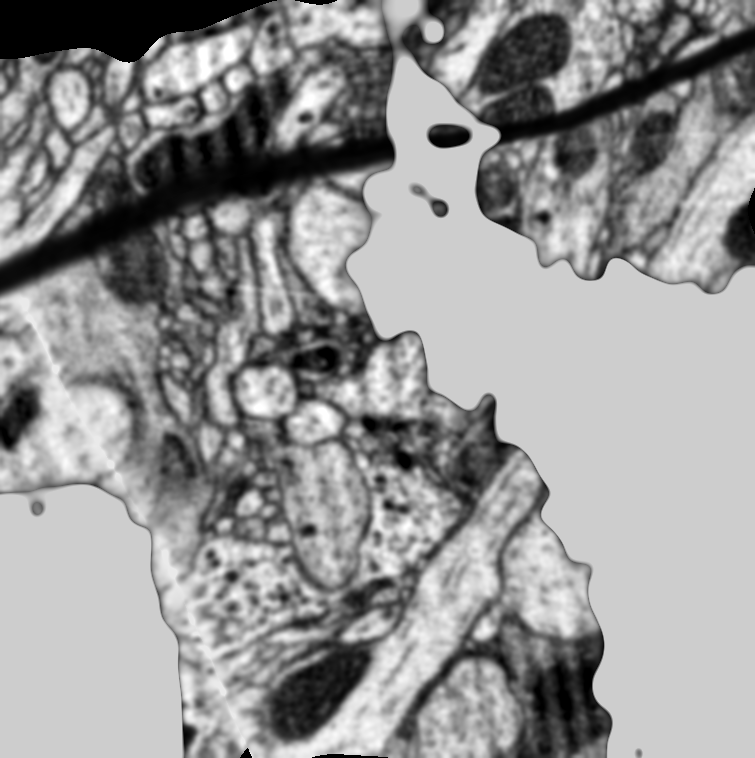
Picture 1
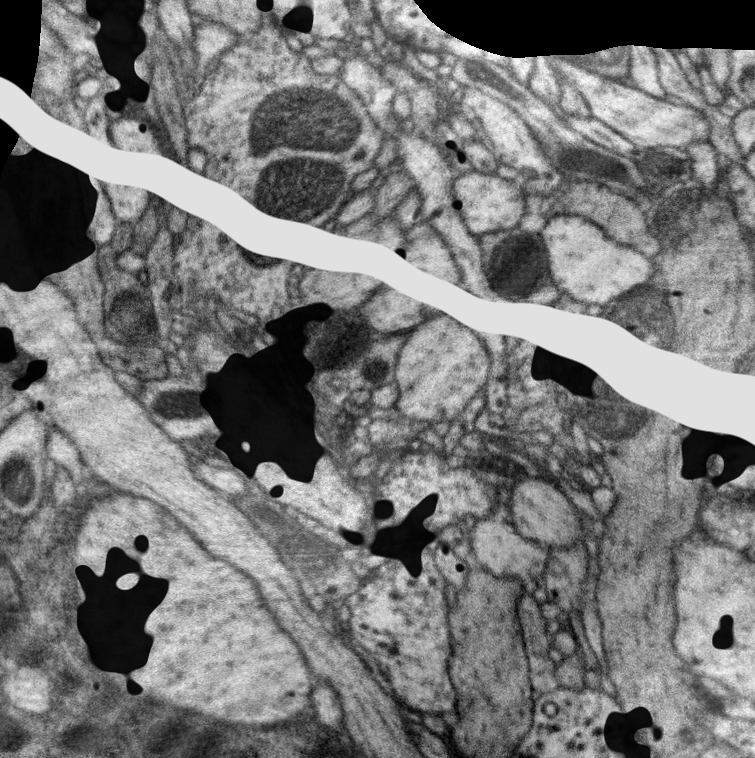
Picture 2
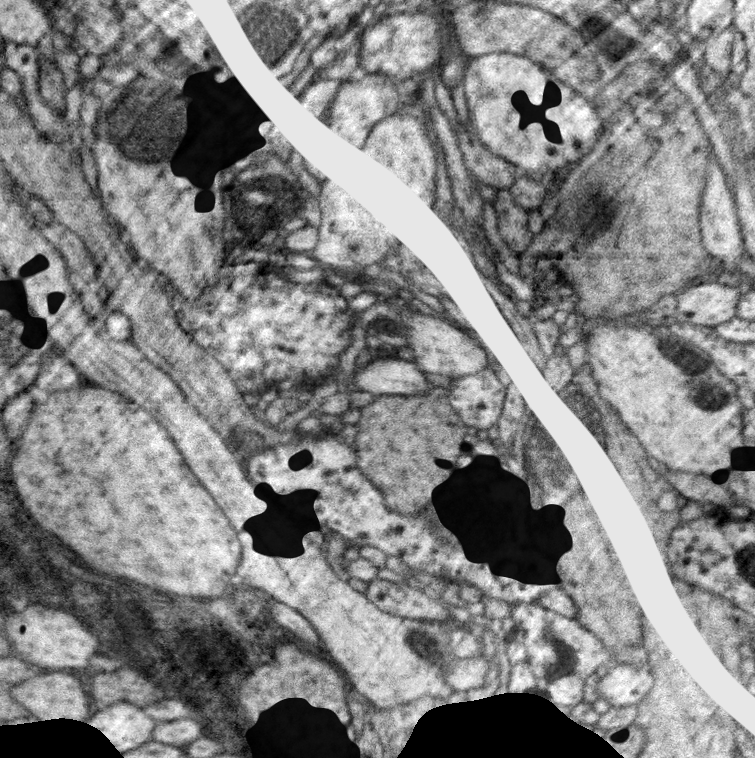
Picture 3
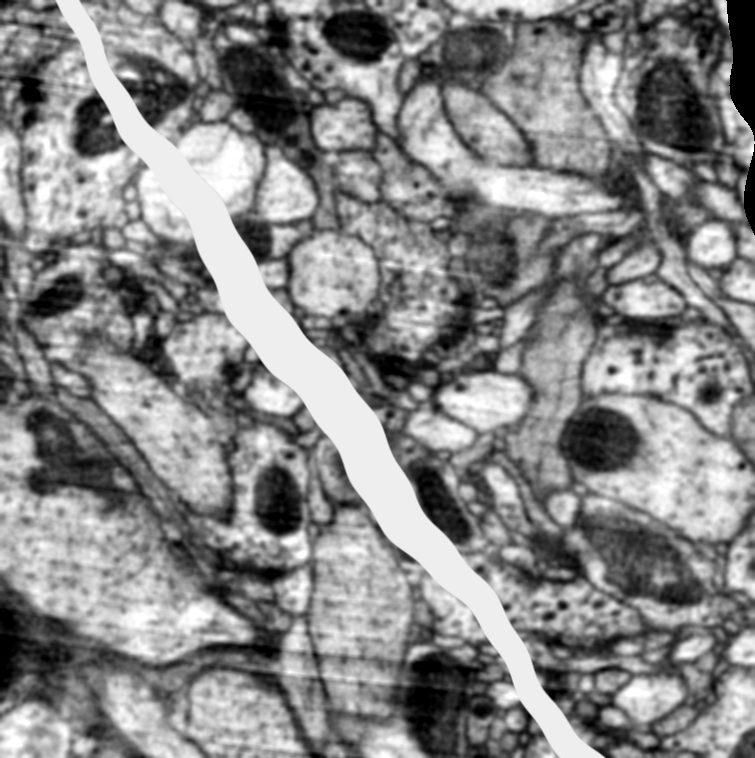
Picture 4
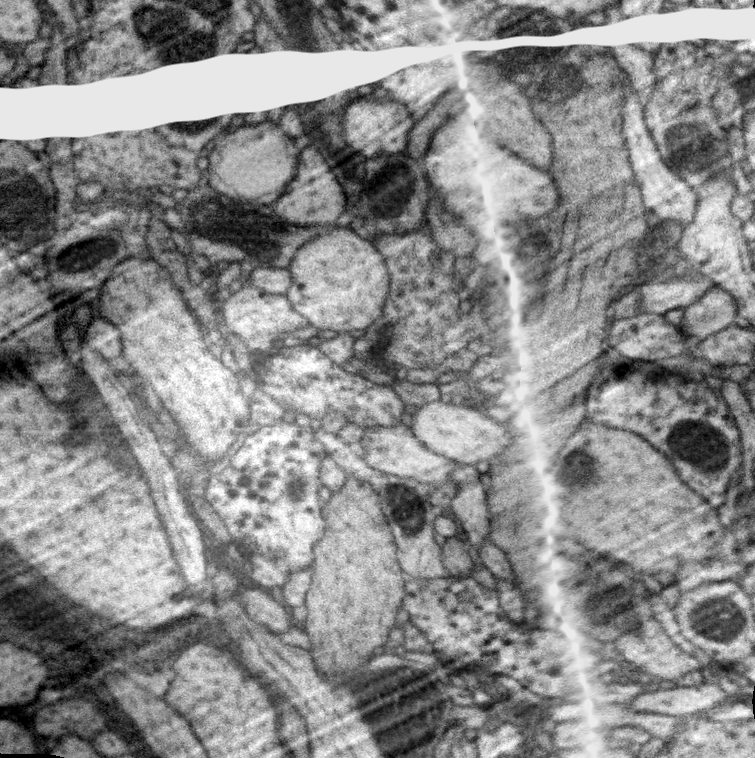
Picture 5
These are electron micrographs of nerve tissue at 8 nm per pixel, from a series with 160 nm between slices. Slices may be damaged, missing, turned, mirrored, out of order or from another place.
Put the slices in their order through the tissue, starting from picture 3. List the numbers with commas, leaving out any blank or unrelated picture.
3, 1, 2, 5, 4

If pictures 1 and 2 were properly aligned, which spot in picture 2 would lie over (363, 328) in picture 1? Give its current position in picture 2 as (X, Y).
(428, 436)

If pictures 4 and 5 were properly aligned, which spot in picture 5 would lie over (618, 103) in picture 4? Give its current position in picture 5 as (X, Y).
(658, 134)

